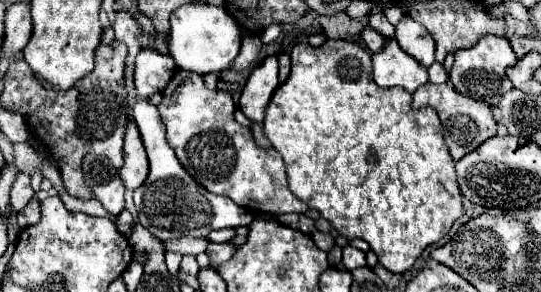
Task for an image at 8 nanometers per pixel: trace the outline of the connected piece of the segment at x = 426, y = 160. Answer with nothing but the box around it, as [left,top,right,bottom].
[263,41,463,273]

